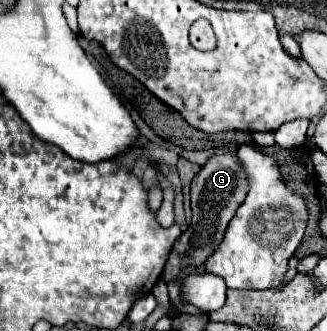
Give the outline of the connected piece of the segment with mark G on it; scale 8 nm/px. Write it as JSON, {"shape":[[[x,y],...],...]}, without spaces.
{"shape":[[[215,154],[207,160],[207,164],[199,170],[199,174],[193,178],[191,184],[191,208],[193,208],[193,222],[187,228],[187,232],[183,232],[179,236],[179,240],[175,240],[169,258],[165,262],[165,270],[163,270],[163,280],[171,282],[173,278],[177,278],[187,266],[201,266],[215,250],[215,246],[221,242],[227,224],[231,222],[231,218],[235,216],[237,208],[241,206],[241,202],[245,200],[249,192],[249,182],[247,182],[247,174],[243,170],[243,164],[239,162],[237,154]]]}

